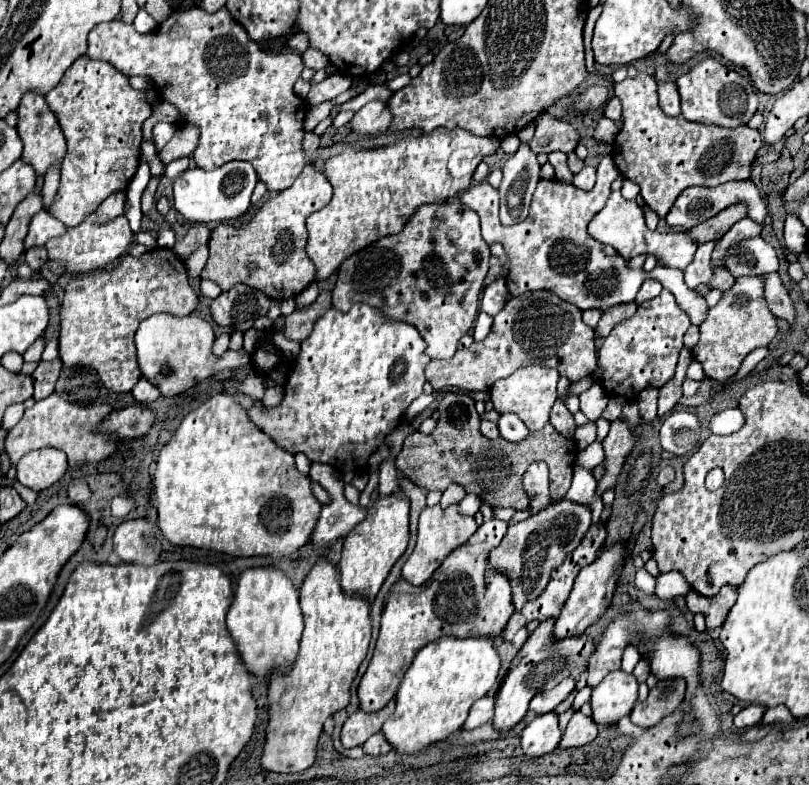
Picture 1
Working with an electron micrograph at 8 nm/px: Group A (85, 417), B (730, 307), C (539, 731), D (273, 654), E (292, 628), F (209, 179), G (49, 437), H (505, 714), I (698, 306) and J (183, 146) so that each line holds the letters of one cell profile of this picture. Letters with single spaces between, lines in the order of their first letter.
A G
B
C
D E
F
H
I
J

